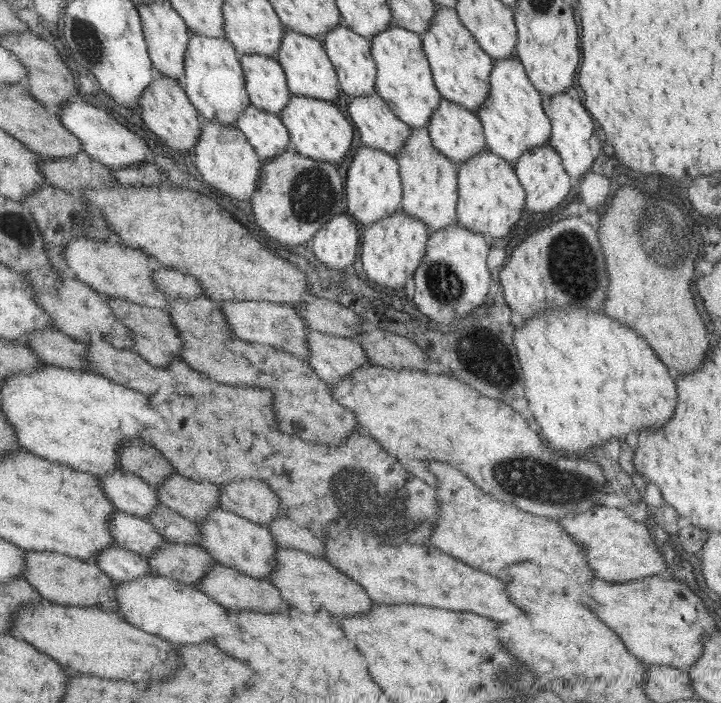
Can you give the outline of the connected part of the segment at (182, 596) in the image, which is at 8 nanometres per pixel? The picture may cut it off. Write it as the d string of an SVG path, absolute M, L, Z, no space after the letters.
M151 573L134 580L115 581L113 589L119 602L118 612L126 621L170 642L202 644L202 640L210 642L214 636L234 634L228 620L228 608L193 585Z

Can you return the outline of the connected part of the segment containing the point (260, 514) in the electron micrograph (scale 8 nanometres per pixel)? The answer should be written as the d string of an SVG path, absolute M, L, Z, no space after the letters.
M260 480L230 481L221 486L218 508L232 511L259 525L266 526L283 514L281 498Z

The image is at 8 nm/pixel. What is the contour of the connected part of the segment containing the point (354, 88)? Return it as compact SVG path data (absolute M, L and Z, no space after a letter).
M338 23L328 31L323 41L325 51L337 71L341 90L350 97L376 95L377 65L373 59L372 41L361 33L354 32L344 23Z

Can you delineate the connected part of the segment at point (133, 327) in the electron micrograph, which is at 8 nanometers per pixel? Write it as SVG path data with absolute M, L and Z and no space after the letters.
M105 296L107 303L110 304L110 310L115 316L124 323L130 334L134 345L130 348L138 352L142 359L154 366L168 367L171 362L175 362L177 357L180 358L181 350L183 350L184 342L178 334L178 328L171 319L170 312L167 310L155 309L154 307L146 307L139 303L134 303L122 298L114 296Z

